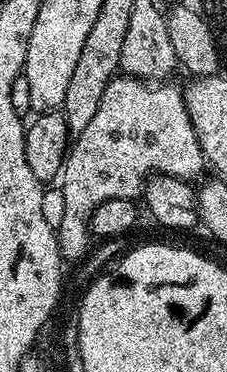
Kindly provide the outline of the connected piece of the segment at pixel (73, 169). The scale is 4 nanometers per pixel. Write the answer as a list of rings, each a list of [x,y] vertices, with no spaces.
[[[116,77],[110,82],[108,89],[104,89],[96,117],[92,117],[92,122],[84,128],[86,135],[80,133],[73,140],[66,156],[66,164],[62,166],[60,186],[64,193],[64,221],[60,221],[56,234],[63,260],[80,258],[85,253],[86,246],[92,242],[90,218],[96,205],[116,197],[137,200],[143,194],[147,180],[157,174],[194,181],[202,170],[207,170],[208,164],[190,120],[185,94],[179,88],[177,91],[176,88],[169,87],[170,85],[166,81],[155,85],[150,81]]]

